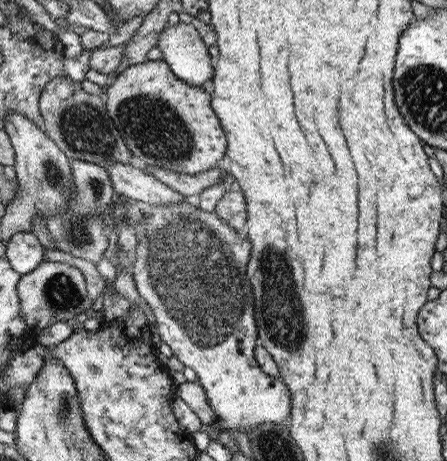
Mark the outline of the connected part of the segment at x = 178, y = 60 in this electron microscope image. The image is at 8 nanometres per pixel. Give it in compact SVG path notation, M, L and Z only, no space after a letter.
M178 22L176 25L166 25L158 35L156 46L162 52L162 60L170 66L170 70L180 79L194 86L204 86L207 80L214 78L214 67L211 65L208 46L200 38L194 26Z

